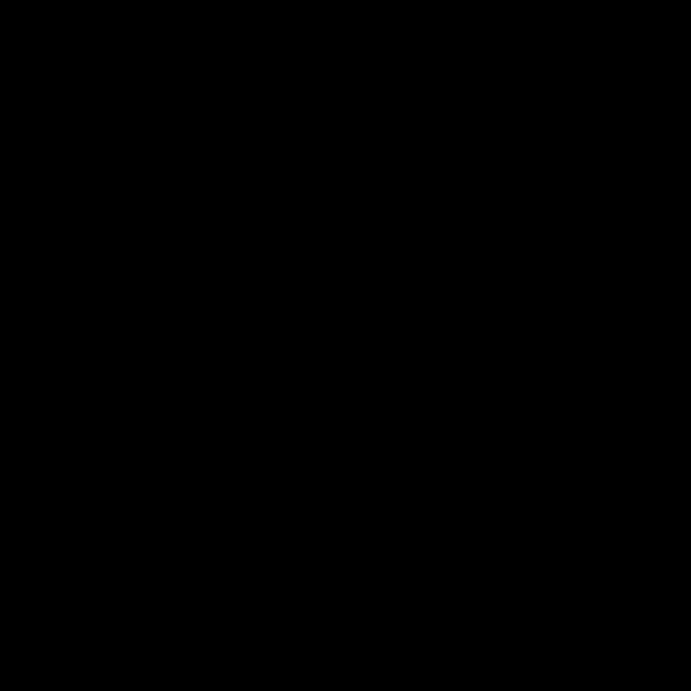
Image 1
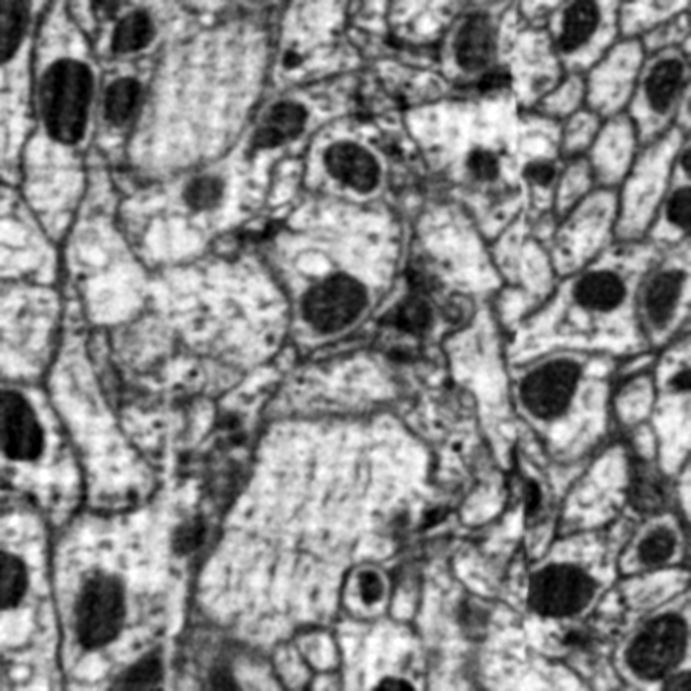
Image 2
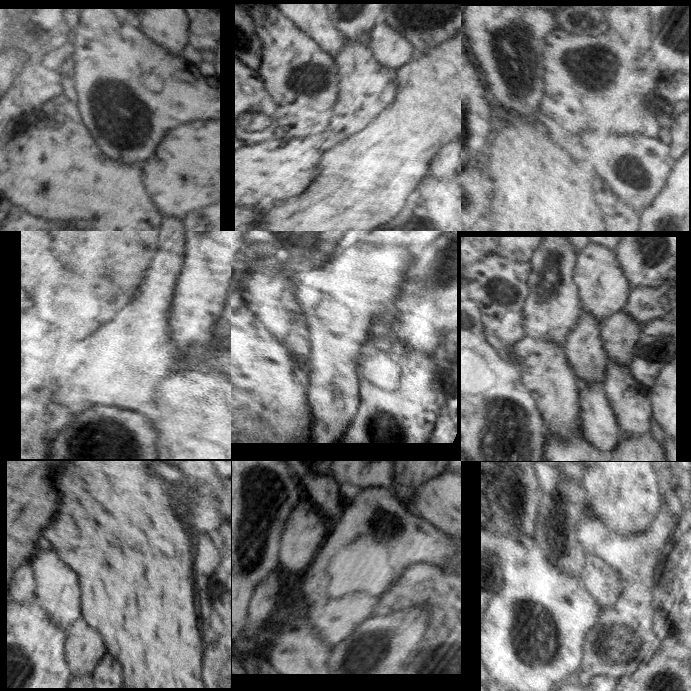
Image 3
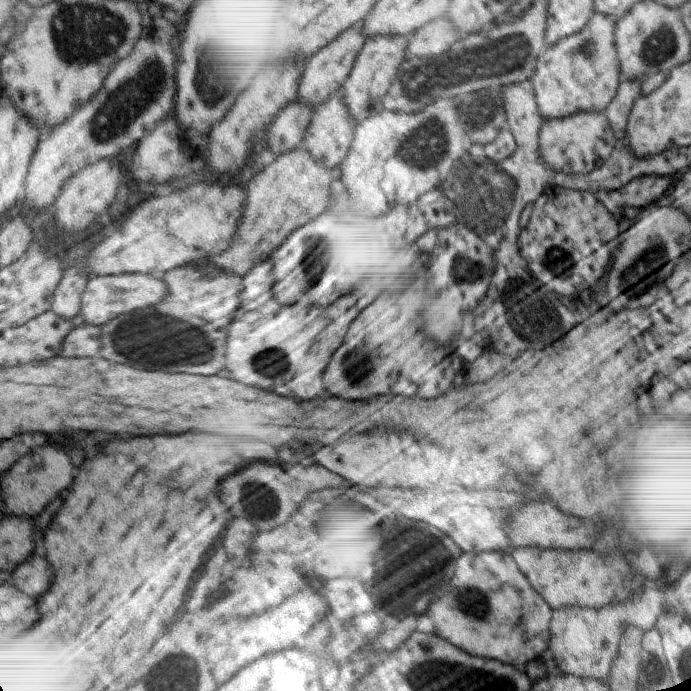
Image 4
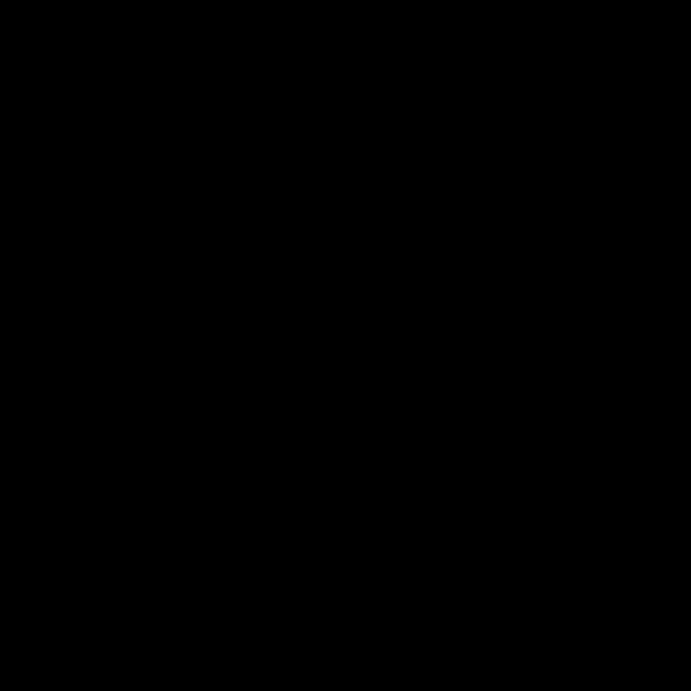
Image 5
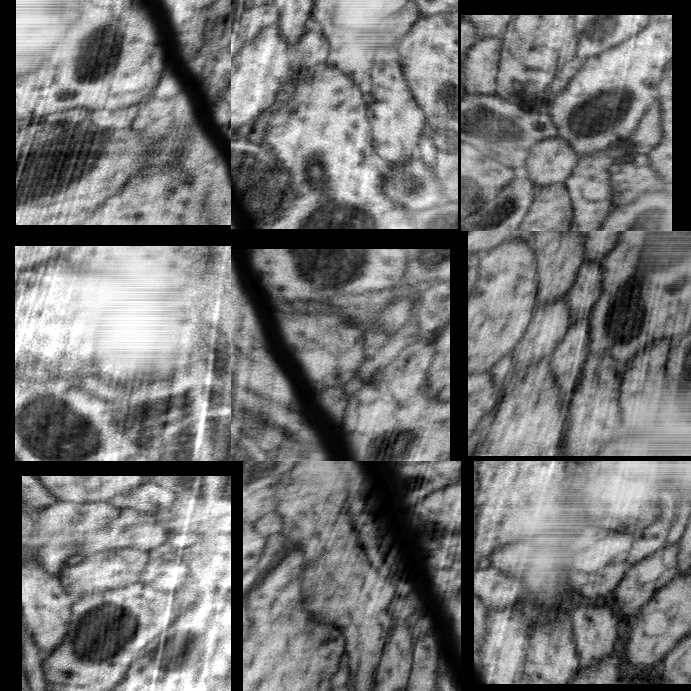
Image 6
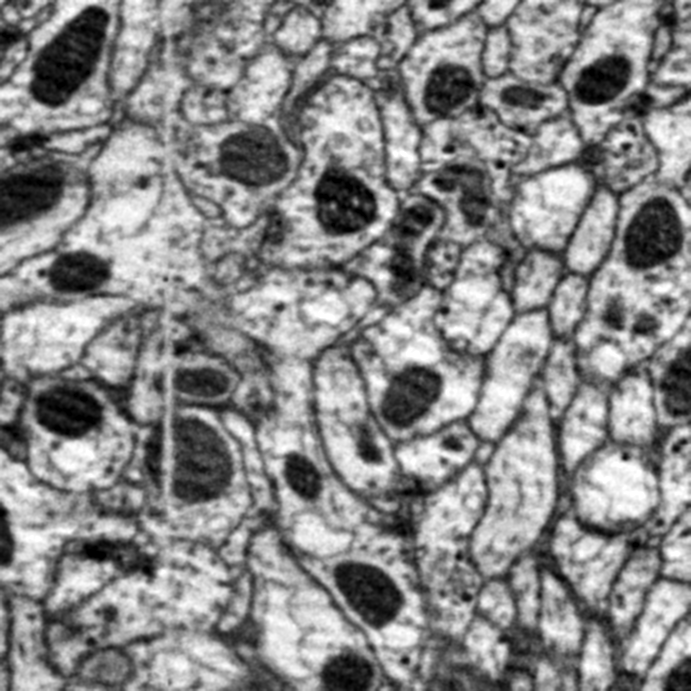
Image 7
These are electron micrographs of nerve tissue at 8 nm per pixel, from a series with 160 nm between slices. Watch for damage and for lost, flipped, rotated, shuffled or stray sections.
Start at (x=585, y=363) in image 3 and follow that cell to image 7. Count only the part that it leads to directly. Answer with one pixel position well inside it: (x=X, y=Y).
(x=568, y=307)

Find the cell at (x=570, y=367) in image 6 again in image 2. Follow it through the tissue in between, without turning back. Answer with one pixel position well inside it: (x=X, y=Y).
(x=585, y=231)

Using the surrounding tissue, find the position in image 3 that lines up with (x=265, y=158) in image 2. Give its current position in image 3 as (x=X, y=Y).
(x=466, y=211)

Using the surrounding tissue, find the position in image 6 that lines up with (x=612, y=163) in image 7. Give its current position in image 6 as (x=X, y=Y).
(x=601, y=199)

